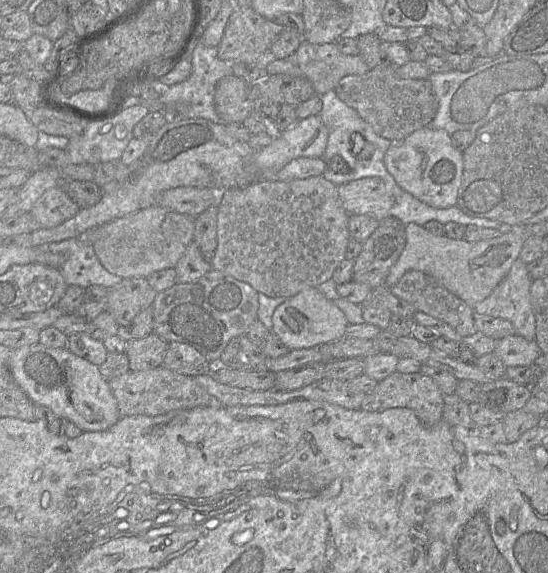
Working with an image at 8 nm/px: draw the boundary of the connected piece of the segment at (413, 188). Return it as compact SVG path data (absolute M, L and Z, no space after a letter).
M424 126L402 141L391 142L384 155L384 164L404 191L435 208L457 205L464 170L463 152L453 145L447 131Z

